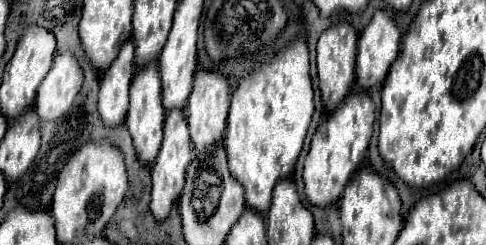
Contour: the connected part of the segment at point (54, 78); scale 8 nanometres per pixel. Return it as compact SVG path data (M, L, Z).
M55 55L49 75L43 79L35 111L41 121L55 121L73 105L79 89L83 85L83 73L75 55Z

